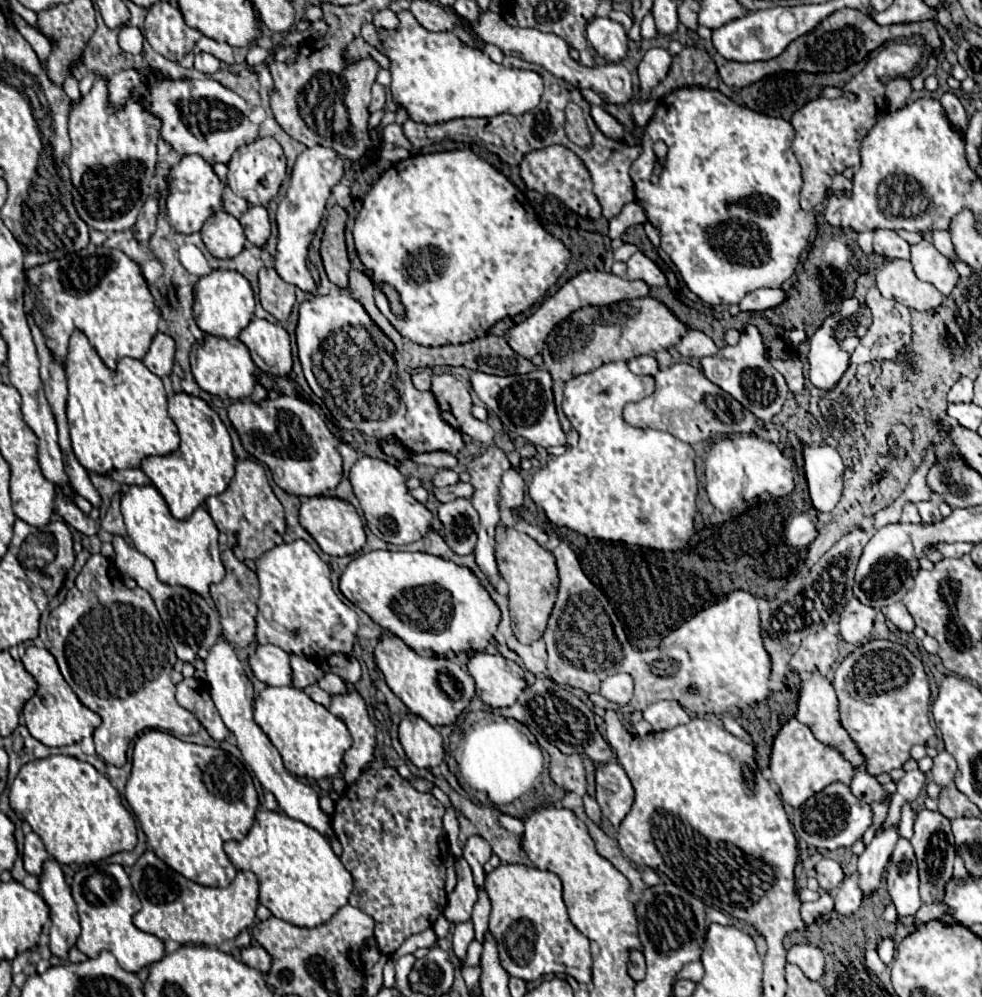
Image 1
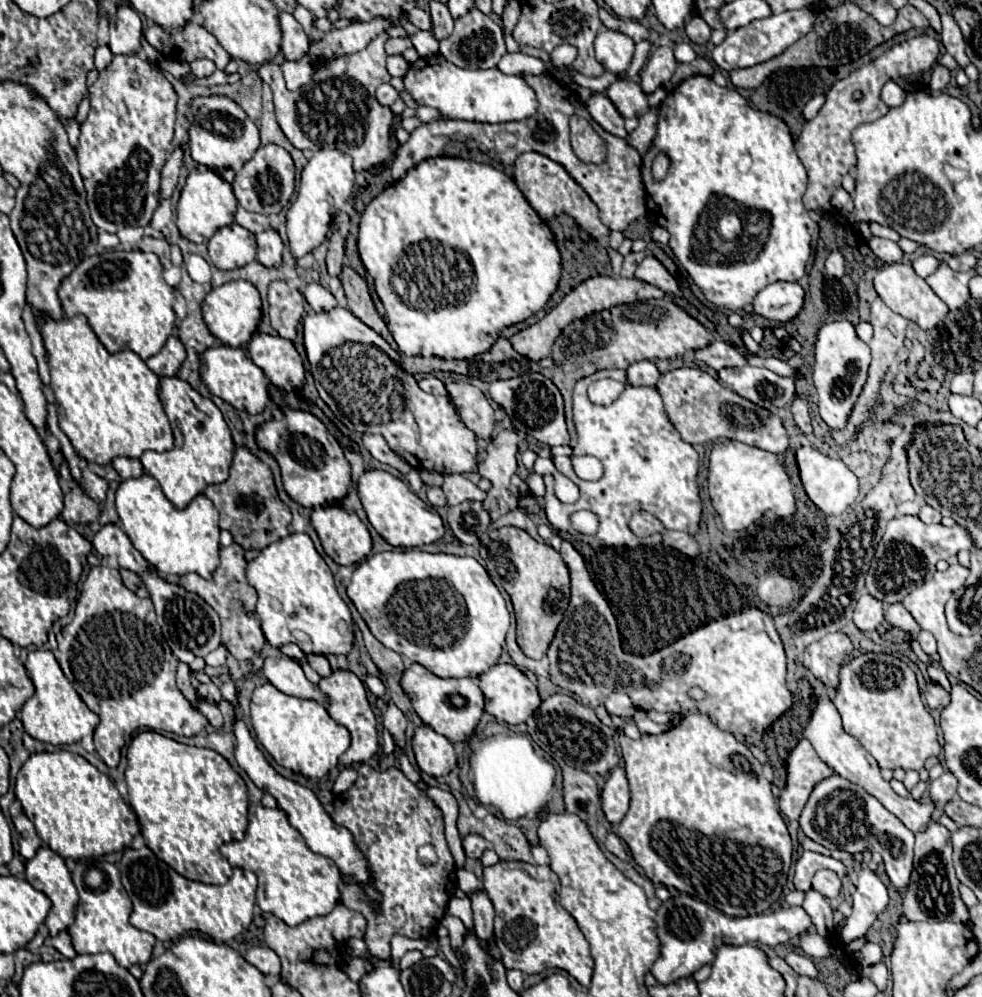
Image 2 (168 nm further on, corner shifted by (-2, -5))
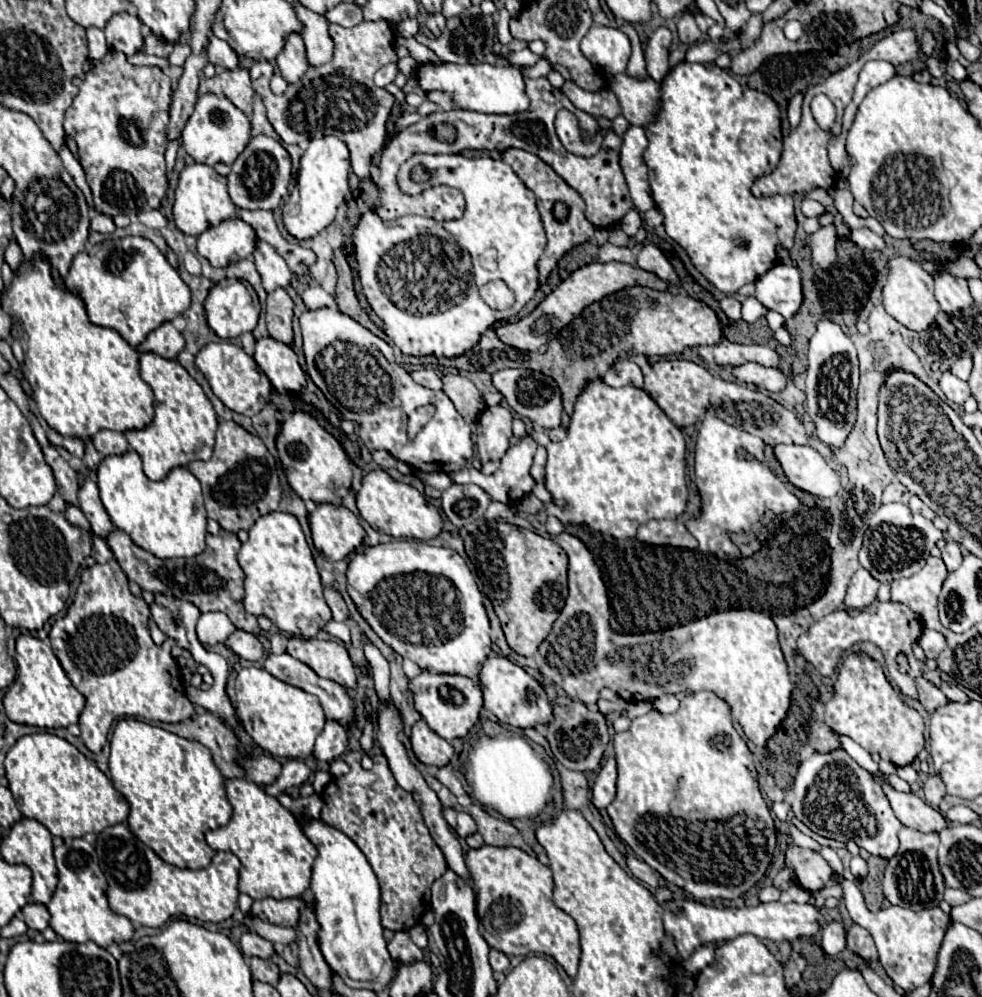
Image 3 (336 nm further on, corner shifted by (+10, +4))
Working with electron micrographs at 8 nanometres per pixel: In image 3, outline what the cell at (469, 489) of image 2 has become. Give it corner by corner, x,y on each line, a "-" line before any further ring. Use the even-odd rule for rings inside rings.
525,435
523,439
517,439
517,443
513,443
507,449
507,455
501,459
501,465
499,465
499,469
493,475
485,475
479,469
473,469
473,467
463,467
461,471
451,473
449,477
453,479
453,483
475,483
475,485
483,487
485,491
489,491
491,493
491,499
501,501
501,503
507,503
507,505
515,505
525,495
529,495
531,489
533,489
533,485
535,485
535,479
529,473
531,463
533,463
535,449
537,449
537,443
533,441
533,437
531,435

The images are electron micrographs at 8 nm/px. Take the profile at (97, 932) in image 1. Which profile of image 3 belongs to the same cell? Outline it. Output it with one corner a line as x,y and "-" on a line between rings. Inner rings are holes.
67,839
63,841
63,845
55,847
55,861
59,869
59,883
51,901
47,903
47,909
51,913
49,925
53,927
53,931
65,941
93,941
101,947
129,941
133,937
133,925
127,917
121,917
109,909
105,895
107,883
93,845
89,845
85,839

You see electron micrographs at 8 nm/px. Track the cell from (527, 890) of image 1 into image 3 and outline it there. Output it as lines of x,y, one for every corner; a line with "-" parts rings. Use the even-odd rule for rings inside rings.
517,847
469,849
465,855
471,883
477,893
479,931
489,947
505,955
551,955
573,979
581,957
575,921
553,903
551,869

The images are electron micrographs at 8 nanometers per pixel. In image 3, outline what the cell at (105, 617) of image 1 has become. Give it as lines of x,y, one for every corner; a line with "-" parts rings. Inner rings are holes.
115,559
85,569
75,601
67,615
49,631
51,647
71,683
85,695
87,705
79,715
79,729
85,747
99,753
107,741
107,731
117,717
145,721
179,723
193,715
193,705
185,695
177,663
171,655
173,639
155,645
149,635
149,607
129,591
127,575

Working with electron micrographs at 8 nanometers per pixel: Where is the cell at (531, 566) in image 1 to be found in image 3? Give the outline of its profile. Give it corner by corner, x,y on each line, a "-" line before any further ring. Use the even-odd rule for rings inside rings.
505,521
485,523
471,531
465,539
465,551
477,567
483,591
493,603
509,647
523,657
533,657
567,599
567,553
553,539

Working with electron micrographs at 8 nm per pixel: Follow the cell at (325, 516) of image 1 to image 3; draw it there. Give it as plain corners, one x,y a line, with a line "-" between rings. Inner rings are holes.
323,503
309,513
315,549
329,561
341,561
355,553
365,537
359,519
341,505

